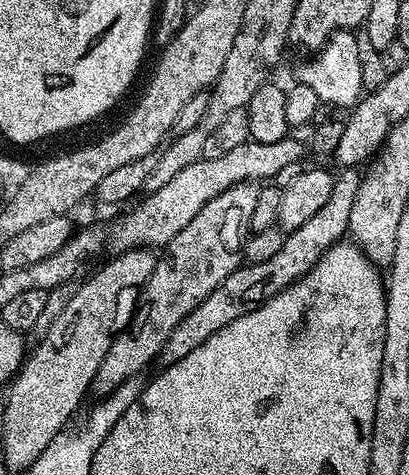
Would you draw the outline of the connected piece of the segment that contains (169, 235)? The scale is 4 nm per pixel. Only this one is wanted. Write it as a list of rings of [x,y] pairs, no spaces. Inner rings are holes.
[[[288,136],[281,142],[263,143],[249,139],[229,150],[221,158],[198,160],[185,166],[170,182],[165,182],[159,190],[138,199],[127,215],[111,228],[111,240],[118,251],[130,248],[163,248],[177,236],[197,216],[206,202],[234,185],[258,183],[273,180],[284,166],[301,162],[307,154],[306,143]]]

